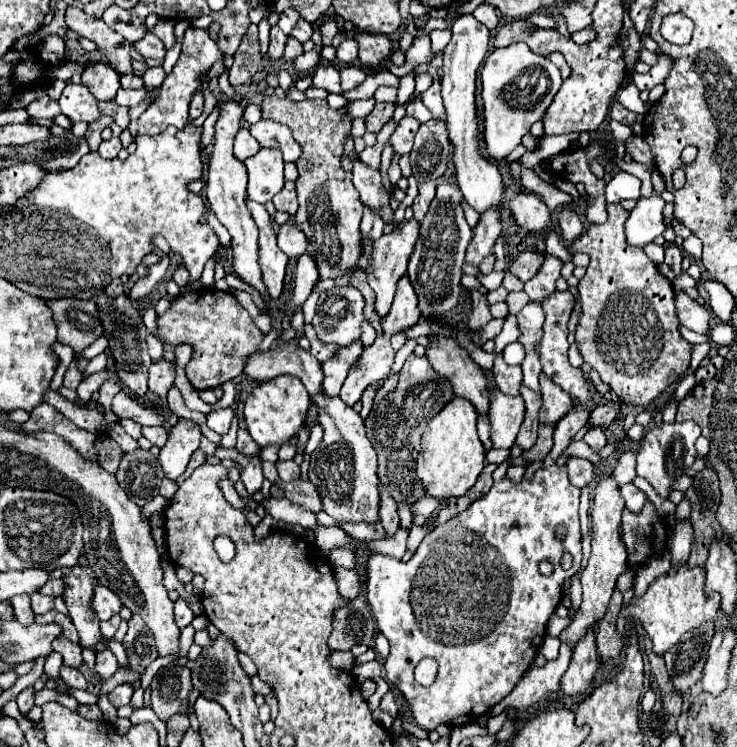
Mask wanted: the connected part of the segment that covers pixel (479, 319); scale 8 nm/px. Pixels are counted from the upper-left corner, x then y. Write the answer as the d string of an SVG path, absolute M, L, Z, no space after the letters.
M473 290L471 292L471 298L473 298L473 302L471 302L471 316L469 316L469 330L473 330L473 332L479 332L493 316L491 316L491 312L489 312L489 304L487 304L487 298L481 294L481 292L477 292L477 290Z

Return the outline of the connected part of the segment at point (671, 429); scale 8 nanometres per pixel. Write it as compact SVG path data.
M675 422L661 424L647 432L637 452L637 476L645 476L645 480L655 488L661 498L669 498L673 482L685 474L689 466L695 462L695 440L701 436L701 428L695 422Z

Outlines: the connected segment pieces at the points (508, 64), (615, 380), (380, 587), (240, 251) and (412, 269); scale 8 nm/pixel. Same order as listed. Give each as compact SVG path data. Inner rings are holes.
M523 42L495 48L481 70L483 84L483 138L485 138L485 158L489 162L499 162L507 158L519 144L533 122L541 120L551 106L557 90L561 88L561 74L549 62L549 58L531 52Z
M607 204L607 214L609 218L605 224L587 224L581 238L569 246L571 252L585 252L591 258L587 274L579 282L583 314L575 330L575 344L579 346L585 362L599 372L601 380L609 384L625 404L647 408L667 386L677 380L679 374L687 372L693 344L687 342L679 332L681 322L677 318L675 292L671 282L661 276L657 266L641 248L631 246L625 240L623 224L629 218L629 212L621 204Z
M551 466L551 468L539 468L533 476L533 480L525 480L521 484L513 484L511 480L503 478L503 482L495 482L493 488L481 496L479 500L475 500L467 510L463 510L461 514L457 514L455 518L451 518L449 522L445 524L439 524L433 532L429 532L423 542L419 544L415 556L411 556L409 562L401 562L397 558L391 558L391 556L383 556L383 554L377 554L377 552L371 552L369 558L367 558L367 564L365 564L365 596L367 596L367 602L373 610L373 616L377 620L377 628L381 630L381 634L389 640L391 644L391 654L389 658L385 660L385 678L391 680L405 696L407 704L409 704L409 710L413 714L413 718L417 720L417 724L425 730L435 730L439 724L449 724L449 726L465 726L465 724L471 724L471 722L477 722L483 714L487 714L491 710L491 706L495 706L497 702L501 702L513 688L515 684L519 682L519 678L529 670L529 666L533 664L533 658L537 656L541 644L543 644L543 638L545 638L545 628L547 628L547 620L549 616L555 612L555 608L559 606L561 598L563 598L563 582L567 578L571 578L579 566L581 566L581 532L579 532L579 496L581 496L581 490L575 488L571 482L569 482L569 474L567 474L567 466ZM557 526L565 526L567 534L563 538L557 538ZM569 552L573 556L573 566L569 570L563 570L561 568L561 558L563 554ZM541 560L551 560L553 562L553 574L551 576L543 576L539 574L539 568L537 564ZM423 658L433 658L437 660L439 664L439 674L437 674L437 680L425 688L421 684L415 682L413 678L413 670L415 666L419 664L419 660Z
M225 100L221 104L219 120L215 122L215 140L213 140L213 150L211 150L211 158L209 158L209 174L207 174L205 196L207 196L209 208L215 212L217 220L231 234L235 274L239 274L247 284L257 288L261 292L263 300L269 304L271 298L267 296L267 290L263 288L261 272L259 272L259 264L257 264L257 226L255 226L255 222L253 222L253 218L251 218L251 214L245 206L247 170L245 170L245 164L241 160L237 160L235 154L233 154L233 140L235 140L235 134L241 128L241 120L243 120L243 108L235 100Z
M449 178L439 180L437 184L437 196L429 204L429 212L421 222L419 240L415 244L415 250L409 258L407 276L417 292L419 298L419 312L421 318L441 318L449 310L453 310L461 298L461 274L463 274L463 262L465 262L465 250L471 244L473 230L465 222L465 212L461 208L463 192L457 182L451 182Z

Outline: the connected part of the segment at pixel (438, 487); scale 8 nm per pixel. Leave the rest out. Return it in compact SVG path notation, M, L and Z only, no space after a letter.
M455 396L445 408L427 424L417 456L417 476L423 480L427 492L439 500L463 496L481 474L485 466L485 448L477 436L477 410L461 396Z

